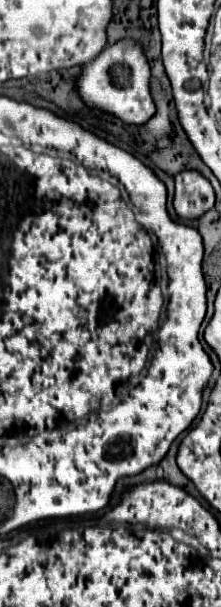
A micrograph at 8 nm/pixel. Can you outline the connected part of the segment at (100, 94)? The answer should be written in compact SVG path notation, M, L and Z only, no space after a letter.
M122 39L106 51L102 51L92 63L88 63L78 81L80 97L90 107L100 107L122 119L128 125L142 125L154 115L154 101L150 97L150 67L142 53L142 47L132 39Z

